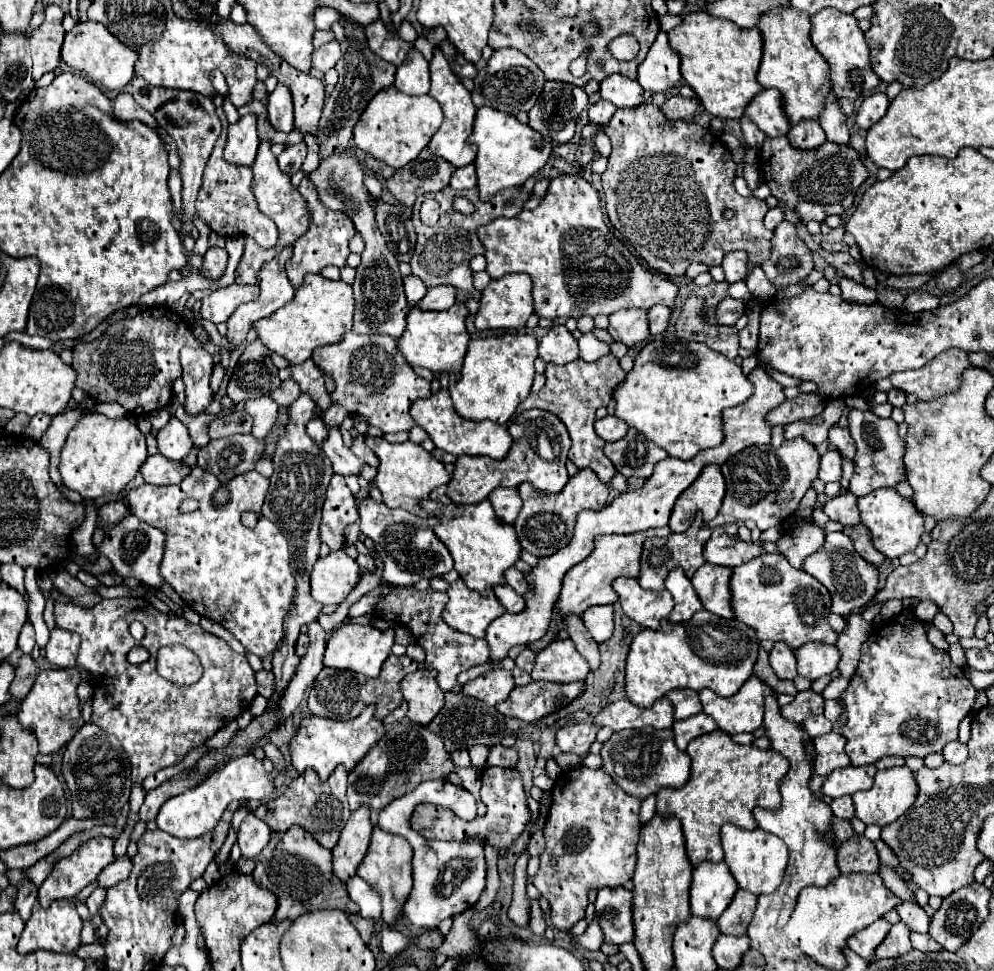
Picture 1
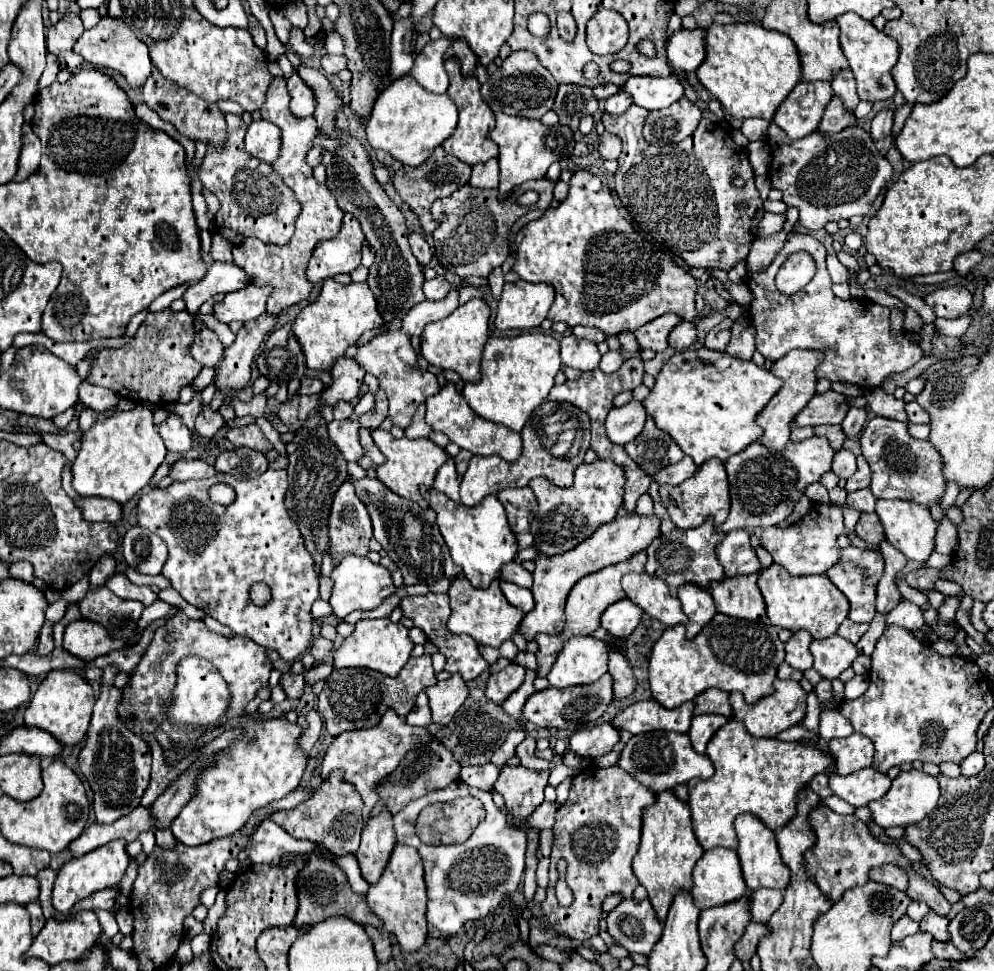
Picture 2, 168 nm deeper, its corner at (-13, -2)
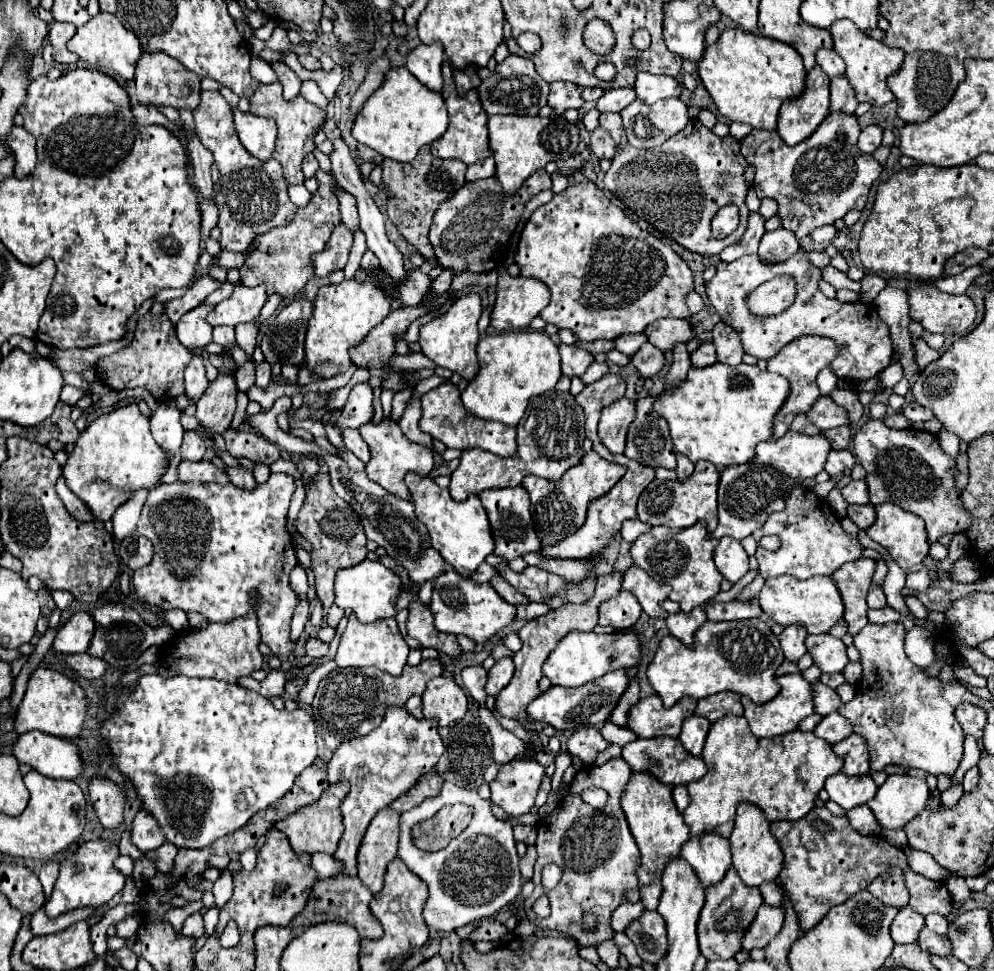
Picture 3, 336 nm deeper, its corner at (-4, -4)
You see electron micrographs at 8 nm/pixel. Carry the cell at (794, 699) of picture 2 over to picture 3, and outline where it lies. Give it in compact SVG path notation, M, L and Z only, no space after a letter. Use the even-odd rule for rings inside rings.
M801 672L779 676L777 682L781 684L781 692L767 704L759 704L757 706L755 702L747 700L745 696L741 698L741 704L745 708L745 720L749 722L751 732L755 736L759 736L759 738L771 738L771 736L779 736L779 734L787 734L791 730L797 730L799 722L813 714L813 688L803 678Z

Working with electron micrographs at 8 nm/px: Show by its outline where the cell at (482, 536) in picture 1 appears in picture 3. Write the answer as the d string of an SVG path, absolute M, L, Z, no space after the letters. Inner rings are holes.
M407 472L405 484L411 492L411 500L415 504L415 516L419 522L427 526L433 548L461 574L469 576L477 570L477 566L493 552L495 542L491 540L491 528L487 524L487 514L483 512L479 496L471 494L463 502L455 502L449 496L447 488L439 488L433 478L419 476L415 472Z

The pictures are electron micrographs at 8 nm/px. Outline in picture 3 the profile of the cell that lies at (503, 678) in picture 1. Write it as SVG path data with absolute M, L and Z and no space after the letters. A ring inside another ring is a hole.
M501 658L495 662L495 666L489 670L489 678L487 678L487 686L485 692L497 696L513 678L513 660L511 658Z

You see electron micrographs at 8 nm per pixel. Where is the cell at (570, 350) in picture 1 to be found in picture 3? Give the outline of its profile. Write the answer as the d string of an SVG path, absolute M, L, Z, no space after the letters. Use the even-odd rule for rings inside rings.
M559 344L559 352L561 352L561 368L563 374L573 378L573 376L581 376L589 364L593 362L593 356L577 346L567 346L567 344Z

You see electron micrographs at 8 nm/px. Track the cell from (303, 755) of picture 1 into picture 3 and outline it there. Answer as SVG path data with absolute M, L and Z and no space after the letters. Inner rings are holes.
M393 706L387 708L379 728L375 728L363 738L343 742L335 750L327 766L329 780L331 784L337 782L351 784L351 792L347 794L347 800L341 804L345 834L339 842L337 852L333 854L335 860L343 862L341 870L343 876L357 876L357 850L375 814L381 808L387 808L409 788L413 788L423 774L433 770L443 750L445 746L437 732L435 720L415 720L405 708L393 708Z

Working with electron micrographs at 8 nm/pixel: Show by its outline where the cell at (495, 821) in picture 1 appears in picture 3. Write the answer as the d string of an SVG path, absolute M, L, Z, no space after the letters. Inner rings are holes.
M515 758L509 764L503 764L497 778L491 782L491 802L509 816L527 814L535 804L543 776L545 770L535 758Z

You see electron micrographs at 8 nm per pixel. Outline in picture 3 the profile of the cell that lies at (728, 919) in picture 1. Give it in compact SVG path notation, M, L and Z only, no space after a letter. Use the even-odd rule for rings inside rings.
M777 880L763 882L763 886L759 886L759 888L763 894L763 902L767 902L767 904L781 904L783 902L783 892L781 892Z

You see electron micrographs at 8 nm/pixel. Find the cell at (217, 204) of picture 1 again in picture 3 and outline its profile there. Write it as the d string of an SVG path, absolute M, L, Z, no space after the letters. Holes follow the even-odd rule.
M219 90L201 92L201 102L193 112L195 118L195 130L199 132L199 138L211 152L201 144L197 134L193 132L187 136L187 130L183 124L177 126L177 132L187 142L187 152L193 164L193 188L199 192L201 198L215 200L219 208L219 228L221 228L221 250L229 252L245 252L255 236L265 234L271 228L283 226L291 222L291 216L295 216L297 208L287 196L287 184L283 178L281 164L271 160L257 160L251 156L243 144L237 138L235 126L231 124L231 106L227 100L219 94ZM215 156L215 164L213 164ZM213 166L213 170L211 170ZM213 174L213 180L211 180ZM215 184L215 192L213 192Z

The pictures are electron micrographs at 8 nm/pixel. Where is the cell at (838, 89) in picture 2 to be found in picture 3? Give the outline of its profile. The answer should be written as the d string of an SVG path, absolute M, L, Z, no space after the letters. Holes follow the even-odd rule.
M821 48L817 52L817 64L823 68L823 72L829 78L841 76L845 72L845 62L843 62L843 58L833 48Z

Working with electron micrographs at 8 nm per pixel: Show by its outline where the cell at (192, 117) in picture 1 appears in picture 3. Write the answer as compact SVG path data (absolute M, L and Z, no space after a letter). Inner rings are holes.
M143 52L141 58L137 60L137 68L135 68L135 84L137 84L137 98L141 104L147 106L173 106L177 110L181 108L189 108L195 110L199 104L199 76L187 68L183 68L183 64L179 64L179 60L167 56L165 52Z

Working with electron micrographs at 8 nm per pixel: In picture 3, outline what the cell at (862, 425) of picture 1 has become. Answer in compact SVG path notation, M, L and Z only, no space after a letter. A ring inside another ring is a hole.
M869 420L861 426L853 438L855 456L867 470L867 486L871 504L895 504L925 520L929 542L937 542L945 534L967 532L971 526L971 514L961 502L961 494L955 486L953 470L957 462L947 456L935 434L925 430L895 430L883 424L883 420Z

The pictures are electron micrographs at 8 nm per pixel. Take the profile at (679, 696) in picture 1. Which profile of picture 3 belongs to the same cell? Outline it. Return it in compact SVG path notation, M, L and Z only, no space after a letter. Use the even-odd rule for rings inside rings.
M719 692L719 694L707 696L707 698L703 698L703 700L697 702L697 710L695 710L695 714L707 718L709 722L715 722L715 720L719 720L721 716L725 716L729 712L733 712L737 716L743 716L741 694Z

